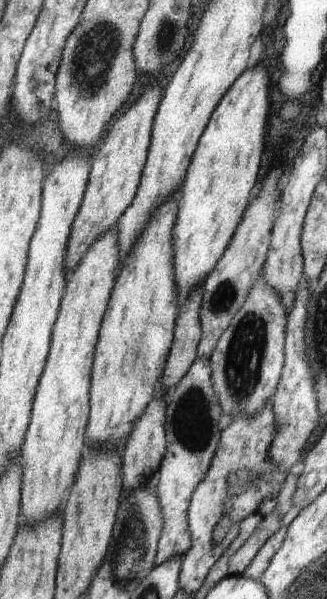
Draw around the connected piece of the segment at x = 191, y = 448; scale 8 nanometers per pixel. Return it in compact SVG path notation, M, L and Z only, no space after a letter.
M196 357L179 379L179 383L164 393L165 401L165 453L154 476L155 497L163 517L163 527L157 542L154 565L167 561L169 557L182 557L190 547L190 533L187 527L187 510L190 495L209 467L209 461L217 447L220 430L217 422L221 413L219 401L215 398L211 383L209 359Z

